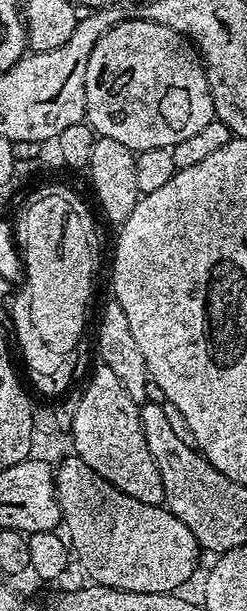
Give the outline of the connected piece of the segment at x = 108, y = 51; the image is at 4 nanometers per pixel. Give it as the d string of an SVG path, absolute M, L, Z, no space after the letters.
M127 19L111 27L90 53L84 86L87 122L97 136L122 141L122 145L129 147L133 153L159 147L171 149L174 144L186 141L186 137L194 137L198 129L213 122L208 76L197 48L181 32L152 23L148 19Z

